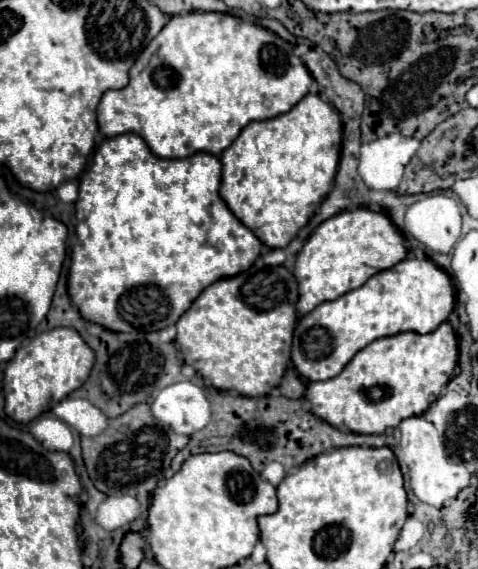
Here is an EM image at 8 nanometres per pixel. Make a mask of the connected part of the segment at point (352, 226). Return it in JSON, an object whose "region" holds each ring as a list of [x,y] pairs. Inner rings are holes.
{"region":[[[358,207],[342,211],[320,223],[296,259],[298,263],[294,263],[294,275],[298,279],[300,293],[296,309],[300,315],[306,315],[320,303],[334,301],[344,293],[358,289],[374,273],[390,269],[406,259],[406,247],[402,233],[386,215]]]}

